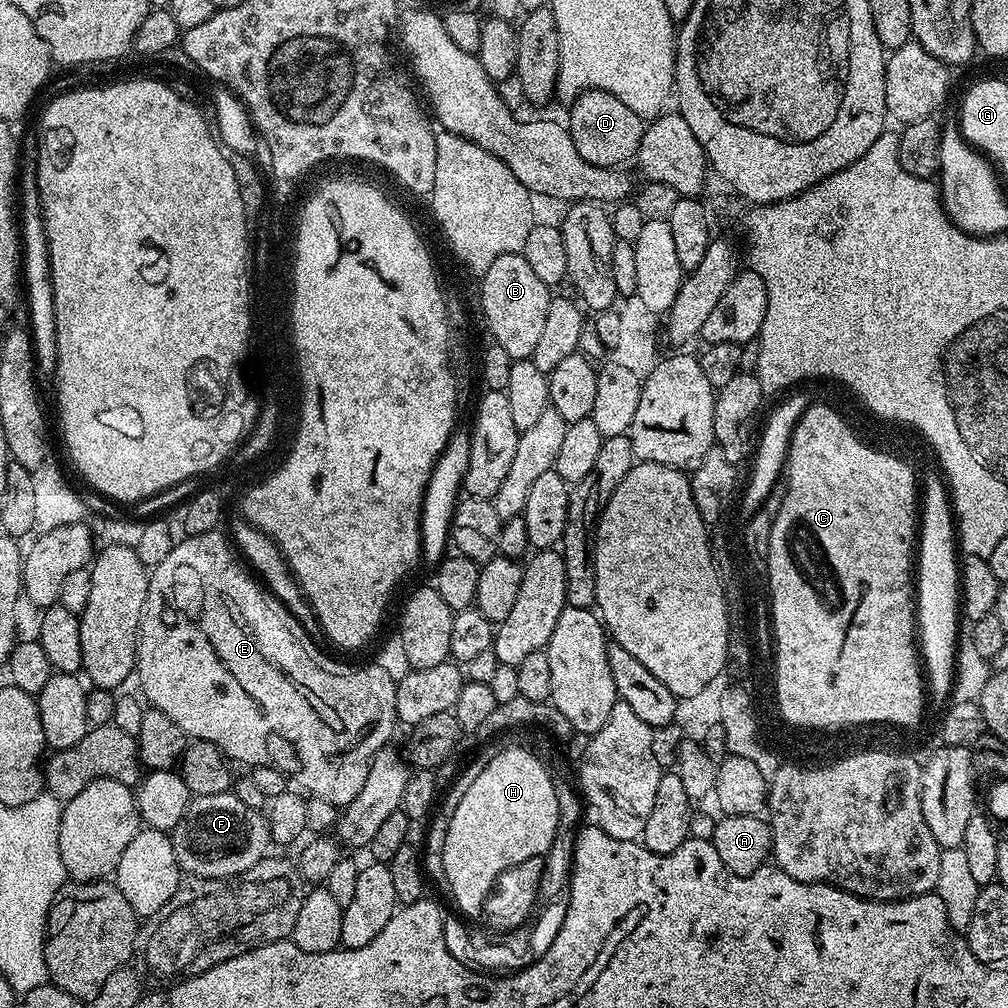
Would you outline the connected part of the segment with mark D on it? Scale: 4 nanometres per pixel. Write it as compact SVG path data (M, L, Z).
M591 88L580 93L575 100L571 101L566 119L566 127L570 138L574 138L574 150L586 158L594 166L603 168L619 168L635 161L638 146L642 146L642 134L646 122L626 102L614 98L606 90Z

